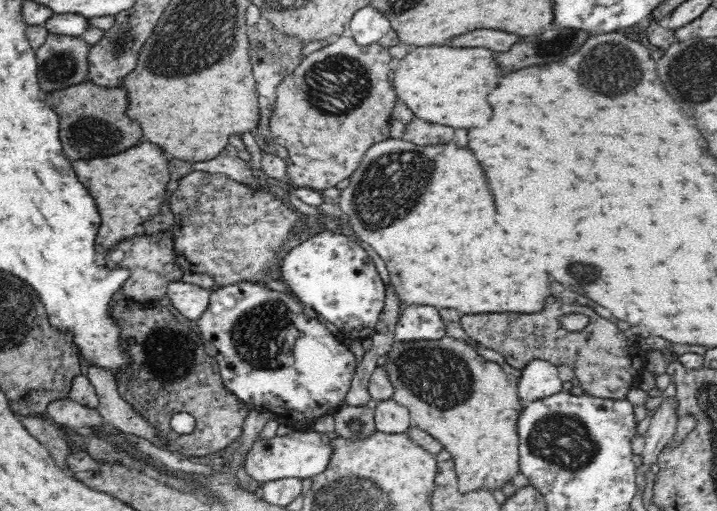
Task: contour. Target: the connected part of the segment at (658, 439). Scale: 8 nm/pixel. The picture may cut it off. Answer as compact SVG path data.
M673 397L666 398L652 414L650 427L645 433L645 445L642 453L642 465L637 468L637 474L649 475L650 466L657 462L660 451L669 444L676 433L678 417L677 404Z

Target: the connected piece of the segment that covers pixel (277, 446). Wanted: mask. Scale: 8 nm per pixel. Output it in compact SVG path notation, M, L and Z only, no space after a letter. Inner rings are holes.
M292 431L284 436L256 439L245 456L245 470L259 483L281 478L311 478L324 472L332 458L332 439L318 431Z

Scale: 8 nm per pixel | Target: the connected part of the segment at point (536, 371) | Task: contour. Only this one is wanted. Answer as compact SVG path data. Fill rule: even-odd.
M537 359L521 369L517 392L522 402L527 403L559 393L562 383L556 365Z

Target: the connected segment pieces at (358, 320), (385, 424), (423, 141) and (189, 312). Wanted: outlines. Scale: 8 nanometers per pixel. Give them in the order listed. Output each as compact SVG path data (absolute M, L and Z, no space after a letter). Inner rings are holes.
M335 227L328 228L326 231L315 231L298 241L281 261L280 270L284 277L283 282L289 286L290 292L296 295L303 305L314 309L324 322L328 321L336 325L339 331L354 340L366 339L374 334L384 308L386 286L368 252L345 231Z
M392 398L378 401L374 421L376 431L388 434L400 434L413 426L408 409Z
M416 116L406 124L403 132L403 139L415 145L442 144L442 142L450 142L452 138L454 138L454 128L430 124L418 120Z
M177 281L167 288L167 296L174 307L190 320L198 320L208 309L211 290Z

